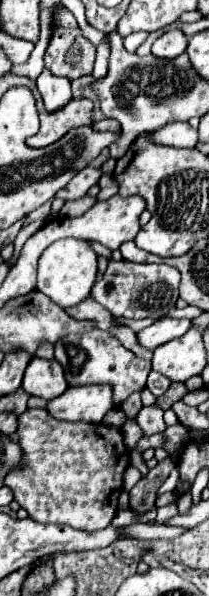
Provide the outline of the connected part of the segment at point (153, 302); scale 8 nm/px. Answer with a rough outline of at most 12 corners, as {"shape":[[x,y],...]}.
{"shape":[[109,260],[91,296],[117,318],[163,318],[181,272]]}

